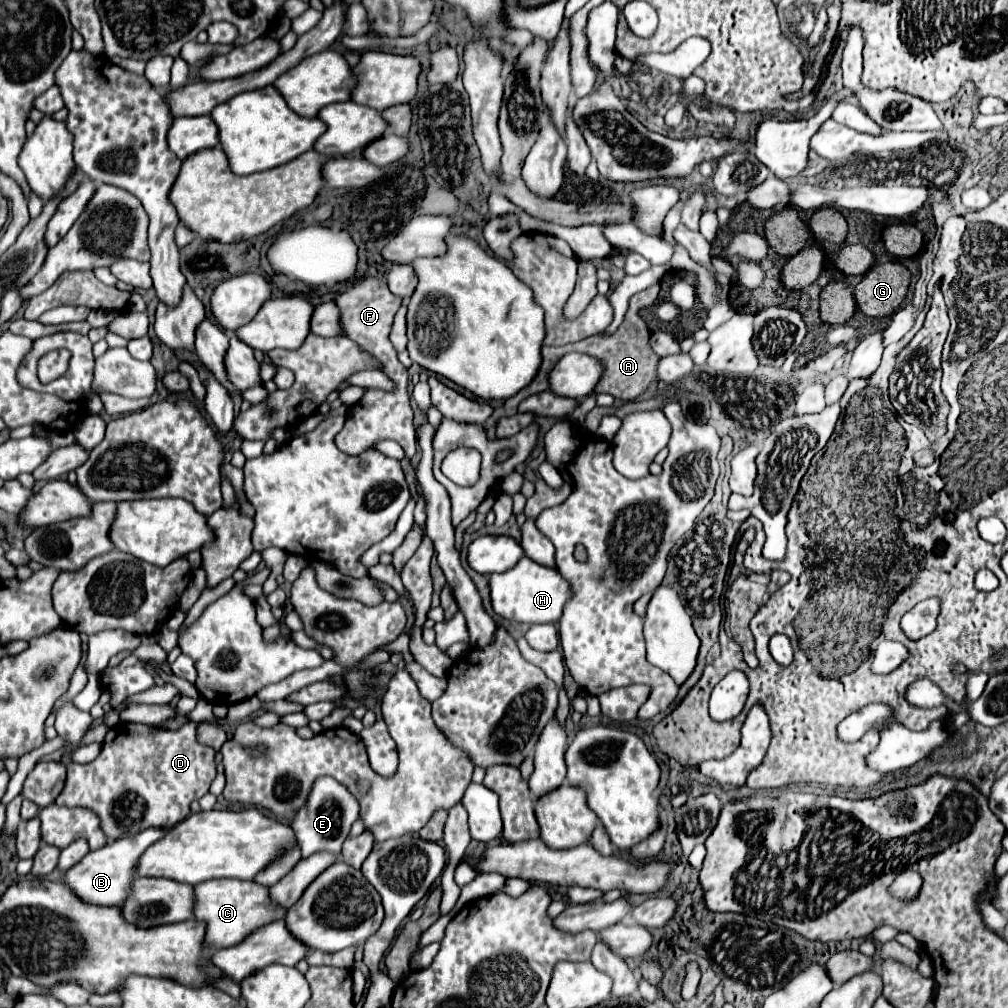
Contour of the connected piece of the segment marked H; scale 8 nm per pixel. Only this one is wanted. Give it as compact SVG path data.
M523 557L513 569L489 577L493 609L499 617L521 623L559 623L565 603L571 599L571 583L555 567L545 567Z

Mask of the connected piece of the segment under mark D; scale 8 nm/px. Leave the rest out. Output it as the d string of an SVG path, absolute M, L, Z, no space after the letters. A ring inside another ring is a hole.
M117 723L109 729L103 741L99 757L87 765L69 763L65 789L59 793L55 803L59 807L83 807L91 809L99 821L105 837L109 841L121 837L133 837L149 827L171 829L191 813L191 803L201 799L211 781L215 779L215 751L201 745L197 739L197 723L185 723L183 727L171 731L165 727L151 727L143 723Z

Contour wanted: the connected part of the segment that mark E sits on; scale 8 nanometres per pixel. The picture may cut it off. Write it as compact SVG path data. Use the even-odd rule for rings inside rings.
M333 777L315 779L307 805L295 813L295 819L291 823L291 827L295 829L295 837L297 837L301 855L309 857L311 853L317 853L317 851L339 853L341 845L347 839L349 829L357 817L359 817L359 801L355 801L355 797L351 795L351 791L347 787L343 787Z

